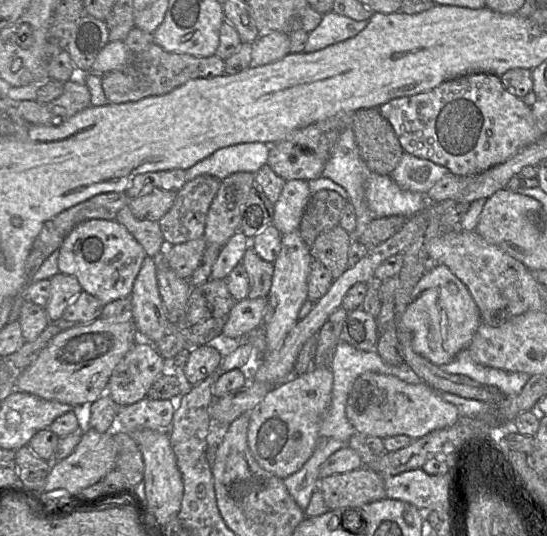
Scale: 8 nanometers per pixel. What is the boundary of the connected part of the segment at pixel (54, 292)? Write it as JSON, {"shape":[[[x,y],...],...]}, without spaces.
{"shape":[[[57,273],[50,279],[50,294],[45,310],[51,322],[61,318],[72,300],[82,291],[76,277]]]}

